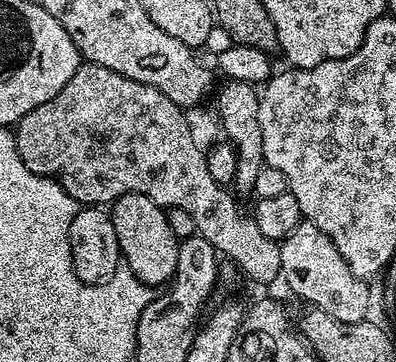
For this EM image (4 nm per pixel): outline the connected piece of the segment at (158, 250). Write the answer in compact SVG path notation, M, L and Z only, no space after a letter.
M125 193L110 204L110 214L114 221L114 233L118 233L120 254L127 270L136 274L143 283L167 284L176 274L180 248L180 240L176 239L170 229L167 210L142 193Z

